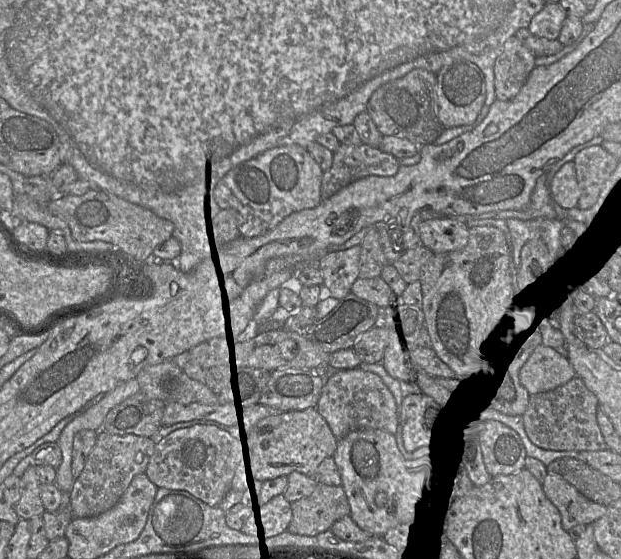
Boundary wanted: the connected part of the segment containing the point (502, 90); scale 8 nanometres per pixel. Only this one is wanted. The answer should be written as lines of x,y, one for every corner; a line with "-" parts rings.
510,37
504,44
494,66
495,94
498,100
509,101
521,90
536,66
536,57
516,37

